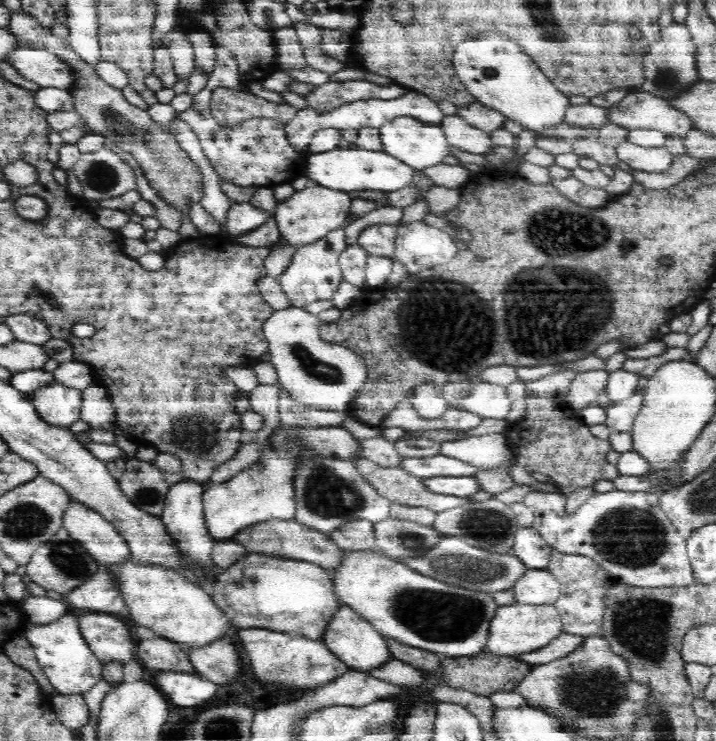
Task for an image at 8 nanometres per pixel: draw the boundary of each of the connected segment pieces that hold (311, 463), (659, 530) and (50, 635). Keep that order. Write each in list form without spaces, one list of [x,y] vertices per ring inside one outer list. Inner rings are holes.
[[[281,421],[281,426],[268,438],[272,451],[290,454],[295,463],[293,483],[297,510],[294,519],[328,535],[351,520],[377,523],[388,518],[391,502],[378,494],[376,488],[358,472],[355,463],[339,457],[314,455],[312,446],[300,439],[301,429],[304,426],[286,425]]]
[[[622,489],[596,492],[570,513],[565,507],[567,496],[558,490],[526,493],[523,503],[535,516],[533,528],[554,551],[590,557],[615,580],[632,586],[685,587],[693,584],[687,540],[662,510],[656,492]]]
[[[68,609],[55,621],[31,629],[22,629],[18,634],[20,637],[26,637],[31,643],[44,675],[54,686],[54,693],[60,696],[74,696],[74,694],[84,696],[94,688],[96,682],[102,680],[103,664],[99,662],[80,633],[78,618],[79,616]]]

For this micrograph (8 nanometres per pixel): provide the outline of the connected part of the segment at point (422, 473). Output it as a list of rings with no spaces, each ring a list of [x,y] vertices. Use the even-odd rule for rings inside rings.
[[[442,453],[429,457],[402,457],[399,466],[408,474],[417,476],[419,479],[432,477],[459,477],[473,476],[479,470],[468,464],[452,458],[444,456]]]

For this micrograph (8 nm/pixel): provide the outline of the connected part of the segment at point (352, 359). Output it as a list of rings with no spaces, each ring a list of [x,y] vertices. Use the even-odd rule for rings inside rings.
[[[294,307],[279,309],[272,316],[266,319],[263,326],[263,333],[268,341],[268,352],[270,353],[270,363],[276,367],[278,386],[284,387],[298,402],[309,407],[318,407],[336,412],[351,410],[351,402],[357,395],[358,389],[366,382],[366,366],[360,356],[354,352],[342,348],[338,344],[327,343],[321,339],[319,328],[323,321],[304,307]]]

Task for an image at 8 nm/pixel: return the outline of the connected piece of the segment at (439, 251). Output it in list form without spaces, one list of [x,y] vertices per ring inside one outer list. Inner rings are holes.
[[[423,220],[399,226],[395,246],[393,260],[400,261],[409,274],[444,266],[459,250],[453,238]]]

